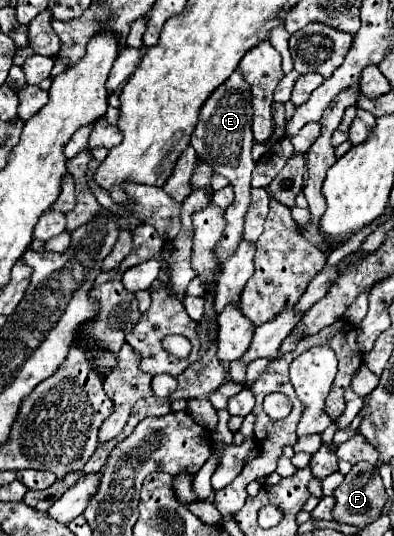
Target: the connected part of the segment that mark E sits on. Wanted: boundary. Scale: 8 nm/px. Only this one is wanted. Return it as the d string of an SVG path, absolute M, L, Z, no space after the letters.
M233 72L227 82L217 86L213 94L205 100L199 122L191 134L191 146L195 148L197 156L211 164L217 174L223 174L229 184L235 190L233 204L225 210L227 228L225 228L225 240L221 240L221 248L217 248L217 258L221 264L225 262L225 256L233 254L233 248L237 248L241 234L243 234L243 220L249 206L249 190L251 190L251 172L255 168L255 160L251 158L251 146L253 146L253 134L251 134L251 96L249 96L249 84L245 84L241 72Z

